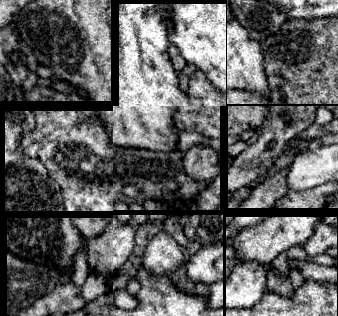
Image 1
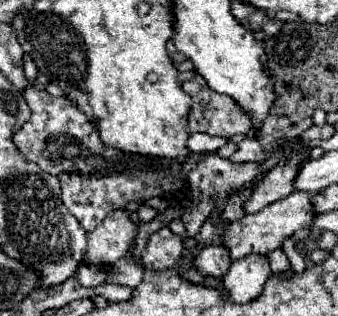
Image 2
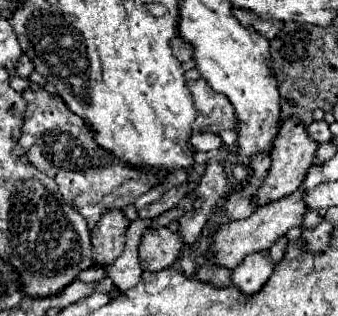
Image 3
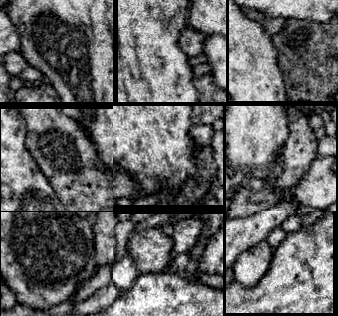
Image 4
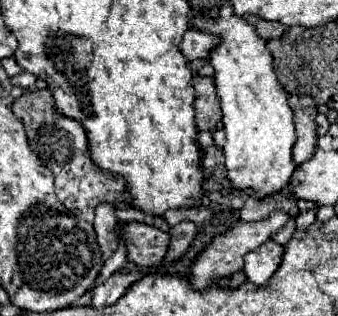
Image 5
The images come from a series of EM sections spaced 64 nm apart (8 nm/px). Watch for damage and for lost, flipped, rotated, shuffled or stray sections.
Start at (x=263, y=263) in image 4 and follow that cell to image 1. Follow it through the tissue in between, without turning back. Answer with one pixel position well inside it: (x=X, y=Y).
(x=248, y=284)

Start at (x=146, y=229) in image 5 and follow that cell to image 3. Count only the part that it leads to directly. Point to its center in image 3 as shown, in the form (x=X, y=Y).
(x=159, y=248)

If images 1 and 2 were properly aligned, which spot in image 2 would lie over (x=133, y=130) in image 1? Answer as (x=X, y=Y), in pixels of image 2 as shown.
(x=139, y=131)

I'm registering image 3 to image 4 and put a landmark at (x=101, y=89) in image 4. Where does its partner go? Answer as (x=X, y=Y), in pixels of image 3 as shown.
(x=101, y=93)

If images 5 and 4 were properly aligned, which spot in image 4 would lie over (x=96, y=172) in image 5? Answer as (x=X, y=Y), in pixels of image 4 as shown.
(x=97, y=175)

